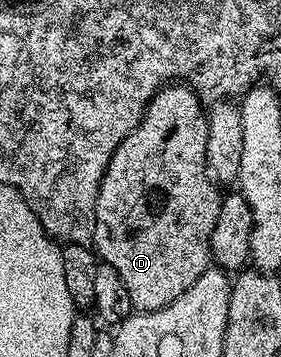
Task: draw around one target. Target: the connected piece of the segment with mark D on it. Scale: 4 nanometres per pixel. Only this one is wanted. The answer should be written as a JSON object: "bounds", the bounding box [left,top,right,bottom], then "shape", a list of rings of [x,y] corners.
{"bounds":[92,85,223,312],"shape":[[[188,85],[163,87],[158,91],[157,96],[149,102],[149,108],[145,110],[145,115],[141,118],[141,124],[135,129],[131,129],[131,133],[122,141],[119,149],[115,149],[105,170],[95,205],[95,237],[92,246],[95,248],[100,262],[111,265],[111,269],[115,269],[115,273],[119,273],[119,278],[123,280],[123,286],[127,288],[127,294],[131,297],[133,306],[138,312],[158,311],[171,305],[171,301],[175,301],[175,297],[187,293],[187,289],[191,289],[191,285],[195,285],[195,281],[199,281],[201,274],[210,270],[209,238],[211,237],[211,229],[215,229],[215,220],[219,218],[223,195],[222,192],[217,192],[220,191],[218,184],[214,183],[213,177],[209,173],[209,167],[205,163],[208,128],[209,117],[206,108],[203,106],[201,98]]]}

